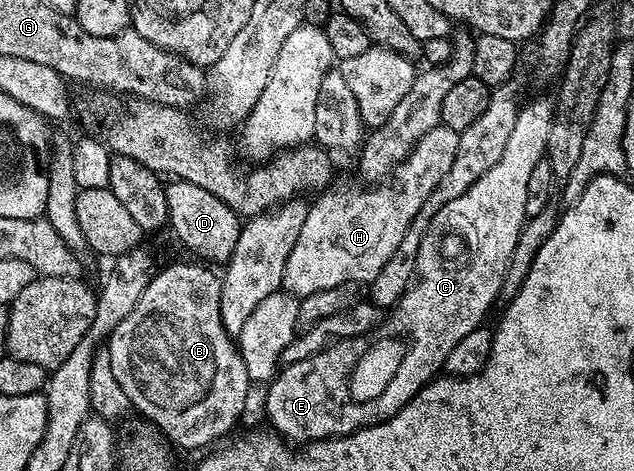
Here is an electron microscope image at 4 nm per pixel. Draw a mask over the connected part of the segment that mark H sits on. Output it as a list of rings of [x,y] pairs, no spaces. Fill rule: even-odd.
[[[443,124],[426,132],[396,167],[396,190],[376,190],[380,188],[344,182],[340,190],[321,193],[317,197],[320,199],[309,205],[302,232],[294,243],[294,252],[290,252],[290,260],[286,260],[283,289],[289,294],[303,296],[347,282],[372,283],[374,276],[382,272],[382,264],[394,256],[394,248],[398,248],[402,236],[406,236],[406,228],[414,224],[414,216],[418,216],[422,204],[426,204],[426,196],[430,196],[430,192],[438,188],[438,180],[450,172],[459,139],[457,131]]]

